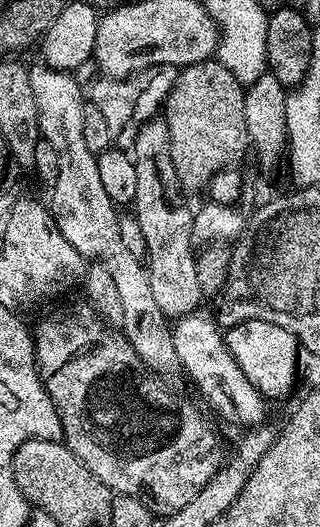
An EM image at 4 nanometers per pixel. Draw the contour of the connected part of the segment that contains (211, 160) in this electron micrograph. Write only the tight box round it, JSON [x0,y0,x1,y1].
[165,58,249,194]

